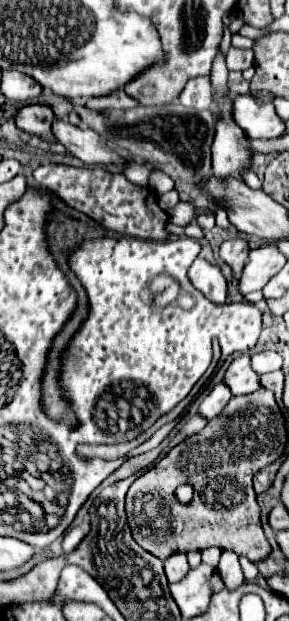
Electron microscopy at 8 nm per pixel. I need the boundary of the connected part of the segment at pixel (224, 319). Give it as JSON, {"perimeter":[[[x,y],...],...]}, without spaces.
{"perimeter":[[[232,302],[220,306],[220,336],[218,342],[224,348],[224,358],[232,352],[248,352],[254,348],[260,336],[262,312],[250,302]]]}

